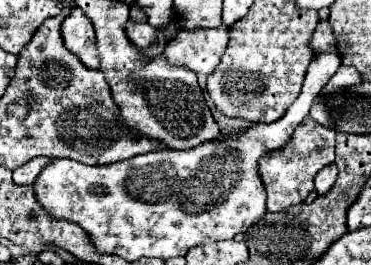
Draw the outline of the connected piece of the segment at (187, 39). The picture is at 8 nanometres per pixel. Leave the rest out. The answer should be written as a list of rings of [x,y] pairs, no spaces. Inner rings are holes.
[[[228,27],[216,29],[180,29],[176,41],[166,45],[166,61],[174,67],[186,67],[194,73],[212,73],[228,45]]]

